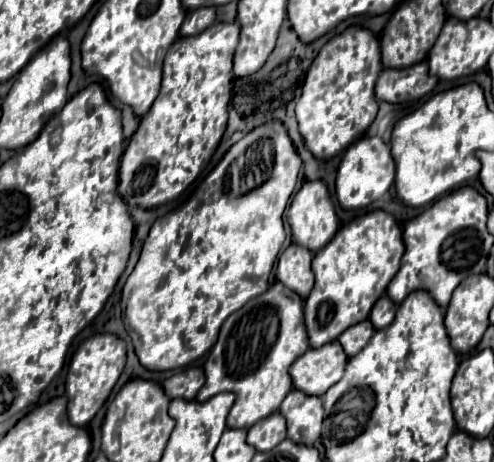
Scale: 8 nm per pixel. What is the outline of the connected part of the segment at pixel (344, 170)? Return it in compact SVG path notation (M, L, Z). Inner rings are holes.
M364 136L358 142L354 142L342 158L336 176L336 196L344 210L364 208L374 200L378 200L392 186L392 182L394 182L394 160L390 156L390 146L384 144L384 140L378 136L372 138Z

